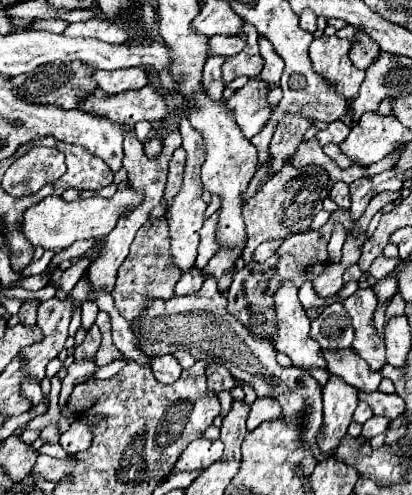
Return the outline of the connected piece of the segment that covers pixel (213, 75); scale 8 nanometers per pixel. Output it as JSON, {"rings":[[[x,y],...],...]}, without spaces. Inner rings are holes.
{"rings":[[[209,56],[203,68],[203,76],[201,76],[201,88],[205,92],[205,96],[209,96],[211,100],[221,100],[223,98],[223,80],[221,80],[221,64],[223,64],[223,56]]]}

